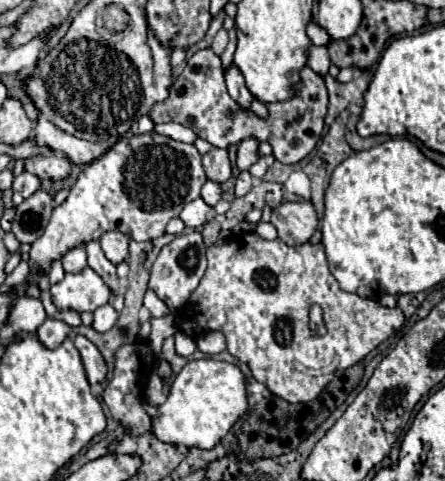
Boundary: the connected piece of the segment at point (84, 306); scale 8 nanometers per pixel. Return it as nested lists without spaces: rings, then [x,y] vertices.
[[[84,268],[78,274],[66,274],[62,282],[50,286],[50,296],[60,310],[94,312],[108,302],[110,290],[92,268]]]

